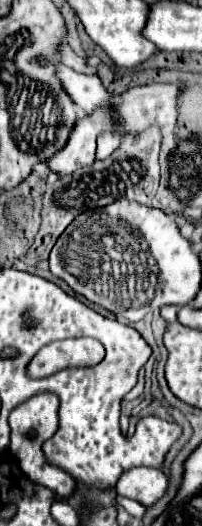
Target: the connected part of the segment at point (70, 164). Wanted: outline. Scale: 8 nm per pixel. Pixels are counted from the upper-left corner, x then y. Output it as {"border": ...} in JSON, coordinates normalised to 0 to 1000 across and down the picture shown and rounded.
{"border":[[[480,207],[480,215],[450,215],[441,222],[391,222],[361,253],[342,253],[342,268],[302,287],[282,287],[243,317],[292,329],[361,329],[391,317],[450,314],[470,306],[470,264],[540,245],[540,222]]]}

